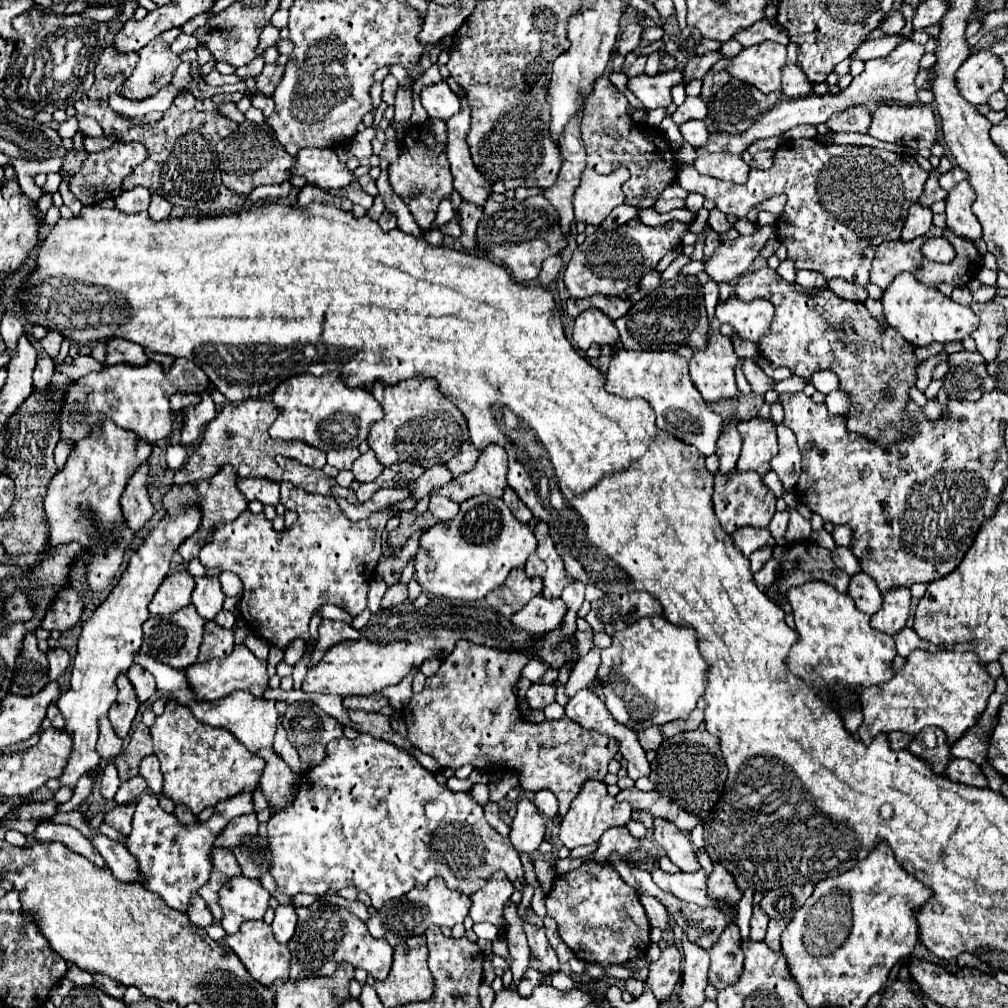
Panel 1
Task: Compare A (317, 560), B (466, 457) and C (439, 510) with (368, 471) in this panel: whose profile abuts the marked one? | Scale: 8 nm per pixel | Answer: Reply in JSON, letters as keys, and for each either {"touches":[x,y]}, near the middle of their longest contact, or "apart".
{"A":"apart","B":"apart","C":"apart"}

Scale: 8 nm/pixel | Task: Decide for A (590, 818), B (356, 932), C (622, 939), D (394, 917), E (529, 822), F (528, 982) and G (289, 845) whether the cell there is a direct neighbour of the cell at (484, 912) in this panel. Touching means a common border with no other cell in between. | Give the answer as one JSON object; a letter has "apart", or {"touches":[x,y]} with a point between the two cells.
{"A":"apart","B":"apart","C":"apart","D":{"touches":[471,905]},"E":"apart","F":"apart","G":{"touches":[489,879]}}

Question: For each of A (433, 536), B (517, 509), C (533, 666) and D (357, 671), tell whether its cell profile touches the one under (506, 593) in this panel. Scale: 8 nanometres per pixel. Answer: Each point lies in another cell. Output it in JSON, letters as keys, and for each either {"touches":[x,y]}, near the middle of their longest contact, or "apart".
{"A":{"touches":[503,581]},"B":"apart","C":"apart","D":{"touches":[496,611]}}

